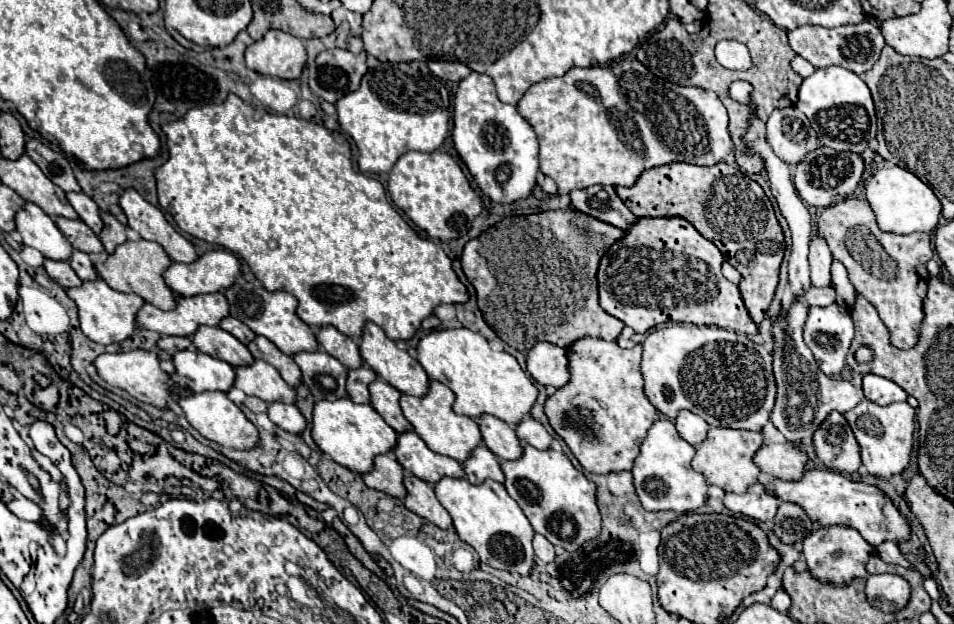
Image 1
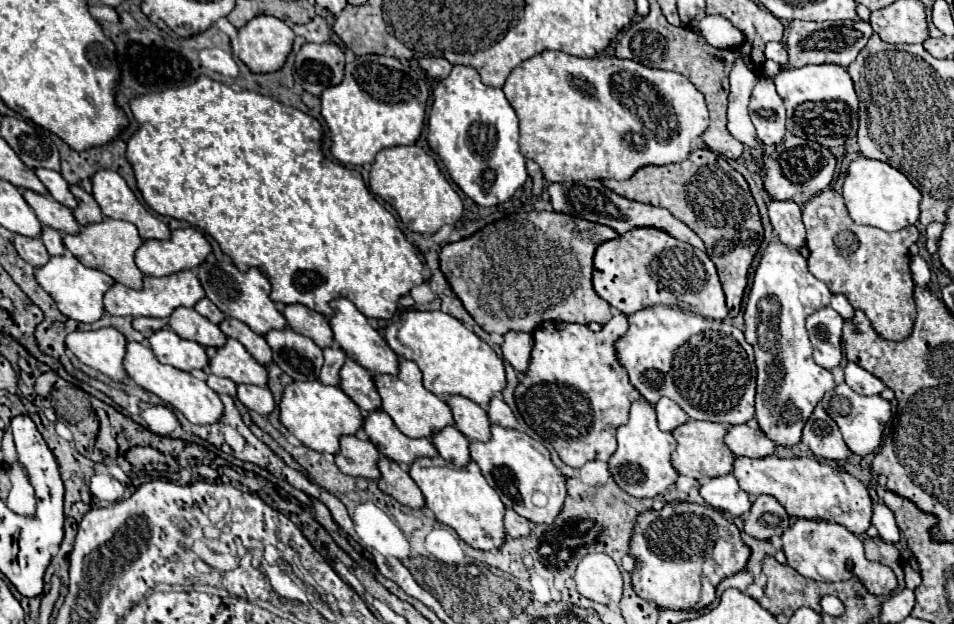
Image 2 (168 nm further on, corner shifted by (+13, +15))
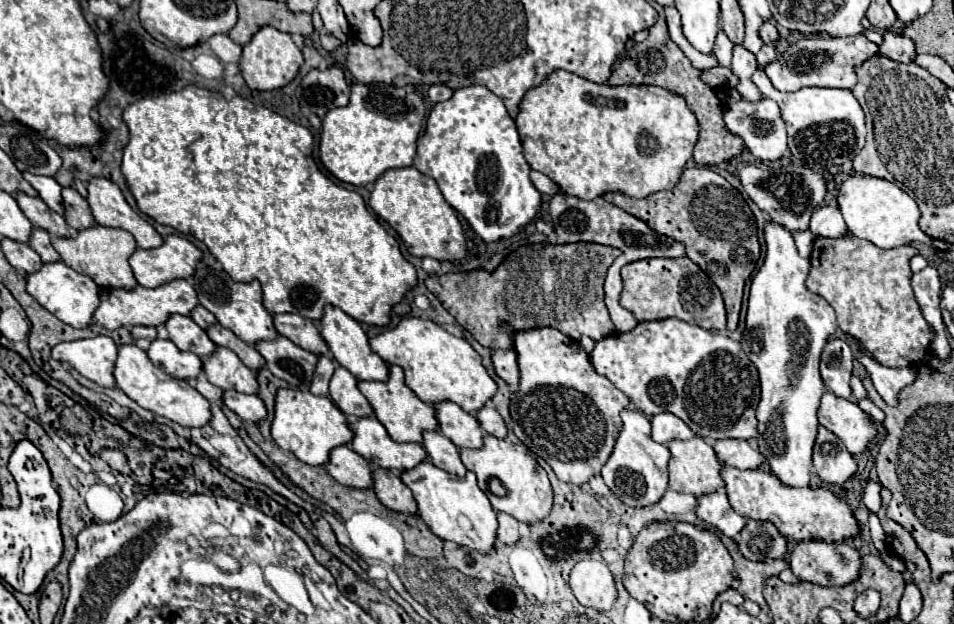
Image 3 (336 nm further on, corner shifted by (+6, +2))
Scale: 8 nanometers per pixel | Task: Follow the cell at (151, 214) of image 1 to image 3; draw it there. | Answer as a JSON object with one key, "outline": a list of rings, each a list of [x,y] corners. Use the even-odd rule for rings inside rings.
{"outline":[[[93,177],[87,183],[87,203],[91,207],[93,219],[103,227],[117,227],[129,231],[137,247],[153,249],[163,243],[163,237],[125,201],[123,193],[115,183],[105,177]]]}

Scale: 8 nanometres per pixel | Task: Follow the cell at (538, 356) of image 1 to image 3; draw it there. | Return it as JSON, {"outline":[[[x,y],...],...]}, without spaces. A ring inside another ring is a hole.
{"outline":[[[513,349],[493,351],[491,361],[493,361],[495,373],[509,385],[511,391],[515,391],[517,385],[519,385],[519,369],[515,365],[515,353],[513,353]]]}

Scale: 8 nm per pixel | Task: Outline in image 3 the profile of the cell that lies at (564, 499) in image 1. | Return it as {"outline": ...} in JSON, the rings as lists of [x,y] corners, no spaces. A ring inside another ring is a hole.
{"outline":[[[483,435],[481,449],[459,449],[459,457],[469,471],[475,471],[481,491],[489,497],[493,509],[509,513],[521,523],[535,523],[547,517],[553,505],[553,489],[543,467],[527,453],[523,445]]]}

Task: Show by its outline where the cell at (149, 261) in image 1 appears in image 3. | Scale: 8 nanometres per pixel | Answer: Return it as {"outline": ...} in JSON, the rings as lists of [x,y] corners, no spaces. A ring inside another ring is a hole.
{"outline":[[[93,225],[89,229],[83,229],[73,237],[51,237],[51,245],[55,251],[61,255],[61,261],[75,269],[81,275],[91,277],[99,287],[123,287],[123,289],[133,289],[137,285],[131,267],[129,267],[129,257],[137,249],[137,243],[131,233],[125,229],[111,229],[103,225]]]}

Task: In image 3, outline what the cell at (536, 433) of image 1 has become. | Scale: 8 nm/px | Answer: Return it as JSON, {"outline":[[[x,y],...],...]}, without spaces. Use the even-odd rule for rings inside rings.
{"outline":[[[487,403],[485,407],[481,407],[475,417],[477,417],[479,425],[481,425],[489,435],[495,435],[497,439],[505,439],[505,437],[507,437],[507,427],[505,427],[501,415],[497,413],[497,409],[495,409],[491,403]]]}

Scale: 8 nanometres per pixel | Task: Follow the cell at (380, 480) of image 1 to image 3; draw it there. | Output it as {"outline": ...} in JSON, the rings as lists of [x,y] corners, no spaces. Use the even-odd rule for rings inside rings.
{"outline":[[[339,445],[329,453],[329,463],[325,469],[341,485],[355,489],[369,489],[373,485],[369,463],[347,445]]]}

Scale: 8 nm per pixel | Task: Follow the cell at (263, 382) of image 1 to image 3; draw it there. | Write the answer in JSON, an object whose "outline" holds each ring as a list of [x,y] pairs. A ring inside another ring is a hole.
{"outline":[[[217,347],[209,357],[203,359],[203,373],[209,383],[221,387],[223,391],[235,389],[239,393],[257,393],[255,371],[247,369],[231,349]]]}

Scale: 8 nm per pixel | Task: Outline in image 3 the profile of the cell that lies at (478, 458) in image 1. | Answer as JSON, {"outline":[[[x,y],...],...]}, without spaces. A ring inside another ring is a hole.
{"outline":[[[425,431],[423,433],[423,449],[427,451],[431,463],[447,473],[463,477],[467,473],[465,465],[459,461],[459,449],[443,437],[439,431]]]}

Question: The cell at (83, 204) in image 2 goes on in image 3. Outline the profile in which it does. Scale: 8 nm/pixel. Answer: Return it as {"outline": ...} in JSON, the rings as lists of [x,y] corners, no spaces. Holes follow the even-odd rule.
{"outline":[[[65,187],[61,191],[61,197],[63,197],[63,207],[65,207],[65,221],[71,229],[81,231],[95,225],[95,219],[91,217],[91,209],[87,201],[73,187]]]}

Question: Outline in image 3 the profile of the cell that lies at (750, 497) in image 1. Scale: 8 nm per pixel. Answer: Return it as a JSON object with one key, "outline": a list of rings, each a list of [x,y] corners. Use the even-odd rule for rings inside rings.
{"outline":[[[709,493],[709,495],[699,497],[697,499],[697,517],[727,537],[735,537],[745,525],[745,517],[739,517],[739,513],[731,509],[727,495],[723,493],[721,495]]]}

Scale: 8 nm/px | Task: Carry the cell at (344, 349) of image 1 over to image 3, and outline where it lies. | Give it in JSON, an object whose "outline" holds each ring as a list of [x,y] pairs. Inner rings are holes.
{"outline":[[[283,313],[273,317],[273,325],[279,335],[291,339],[297,347],[305,351],[311,351],[315,355],[325,355],[329,351],[323,337],[319,337],[319,329],[313,325],[311,319],[305,319],[297,313]]]}

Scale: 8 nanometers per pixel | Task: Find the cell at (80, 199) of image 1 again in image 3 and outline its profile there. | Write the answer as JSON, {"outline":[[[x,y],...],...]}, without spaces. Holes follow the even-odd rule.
{"outline":[[[23,173],[23,177],[33,185],[33,189],[39,193],[39,197],[59,215],[63,215],[63,199],[61,199],[61,185],[53,177],[45,175],[33,175],[33,173]]]}

